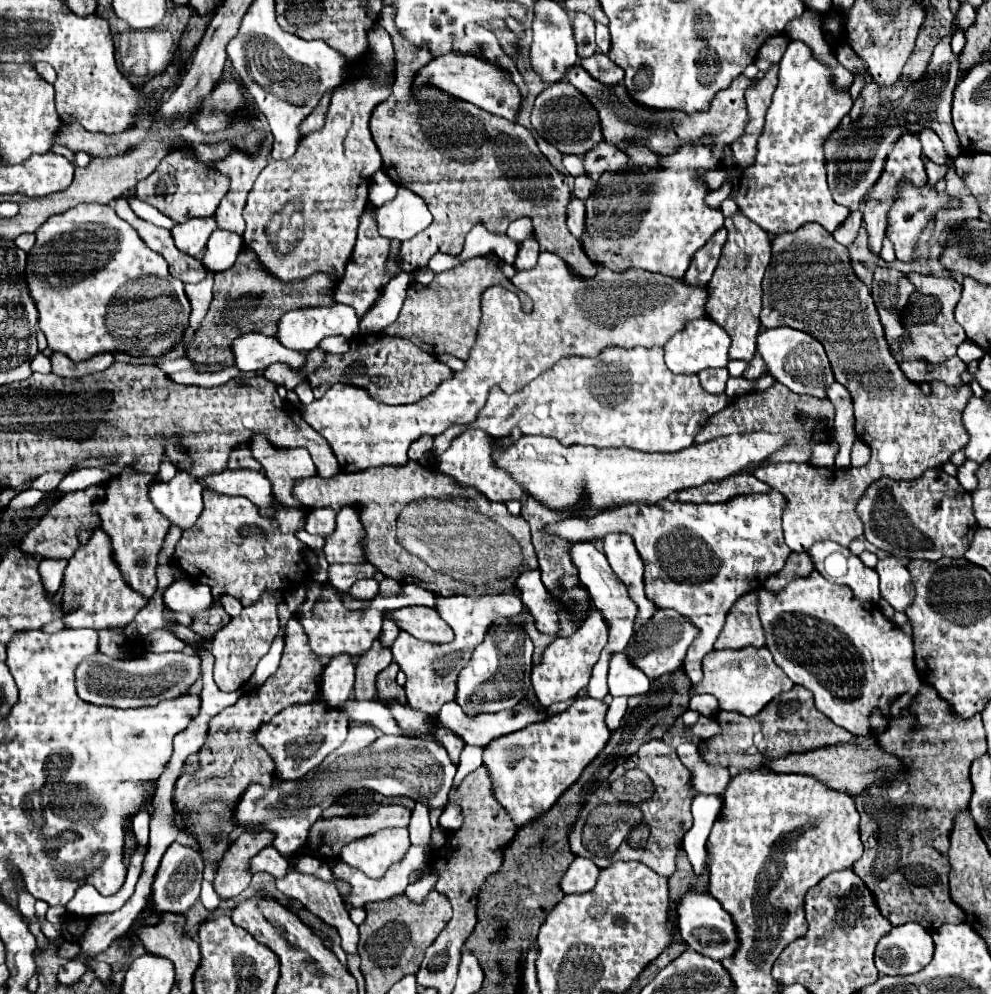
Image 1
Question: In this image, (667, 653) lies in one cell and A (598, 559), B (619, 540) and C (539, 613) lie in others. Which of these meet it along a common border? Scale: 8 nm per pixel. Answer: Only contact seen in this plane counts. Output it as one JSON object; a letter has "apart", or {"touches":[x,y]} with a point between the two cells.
{"A":{"touches":[629,640]},"B":{"touches":[647,620]},"C":"apart"}

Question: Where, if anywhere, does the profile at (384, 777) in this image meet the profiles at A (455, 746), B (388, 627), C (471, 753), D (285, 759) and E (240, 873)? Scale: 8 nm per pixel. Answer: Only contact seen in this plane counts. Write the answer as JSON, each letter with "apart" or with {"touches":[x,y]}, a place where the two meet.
{"A":{"touches":[444,750]},"B":"apart","C":{"touches":[454,776]},"D":{"touches":[298,778]},"E":{"touches":[260,831]}}

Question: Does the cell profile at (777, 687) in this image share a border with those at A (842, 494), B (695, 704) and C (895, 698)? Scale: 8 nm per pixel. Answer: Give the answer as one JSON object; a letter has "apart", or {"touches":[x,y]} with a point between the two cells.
{"A":"apart","B":{"touches":[708,694]},"C":{"touches":[778,665]}}

